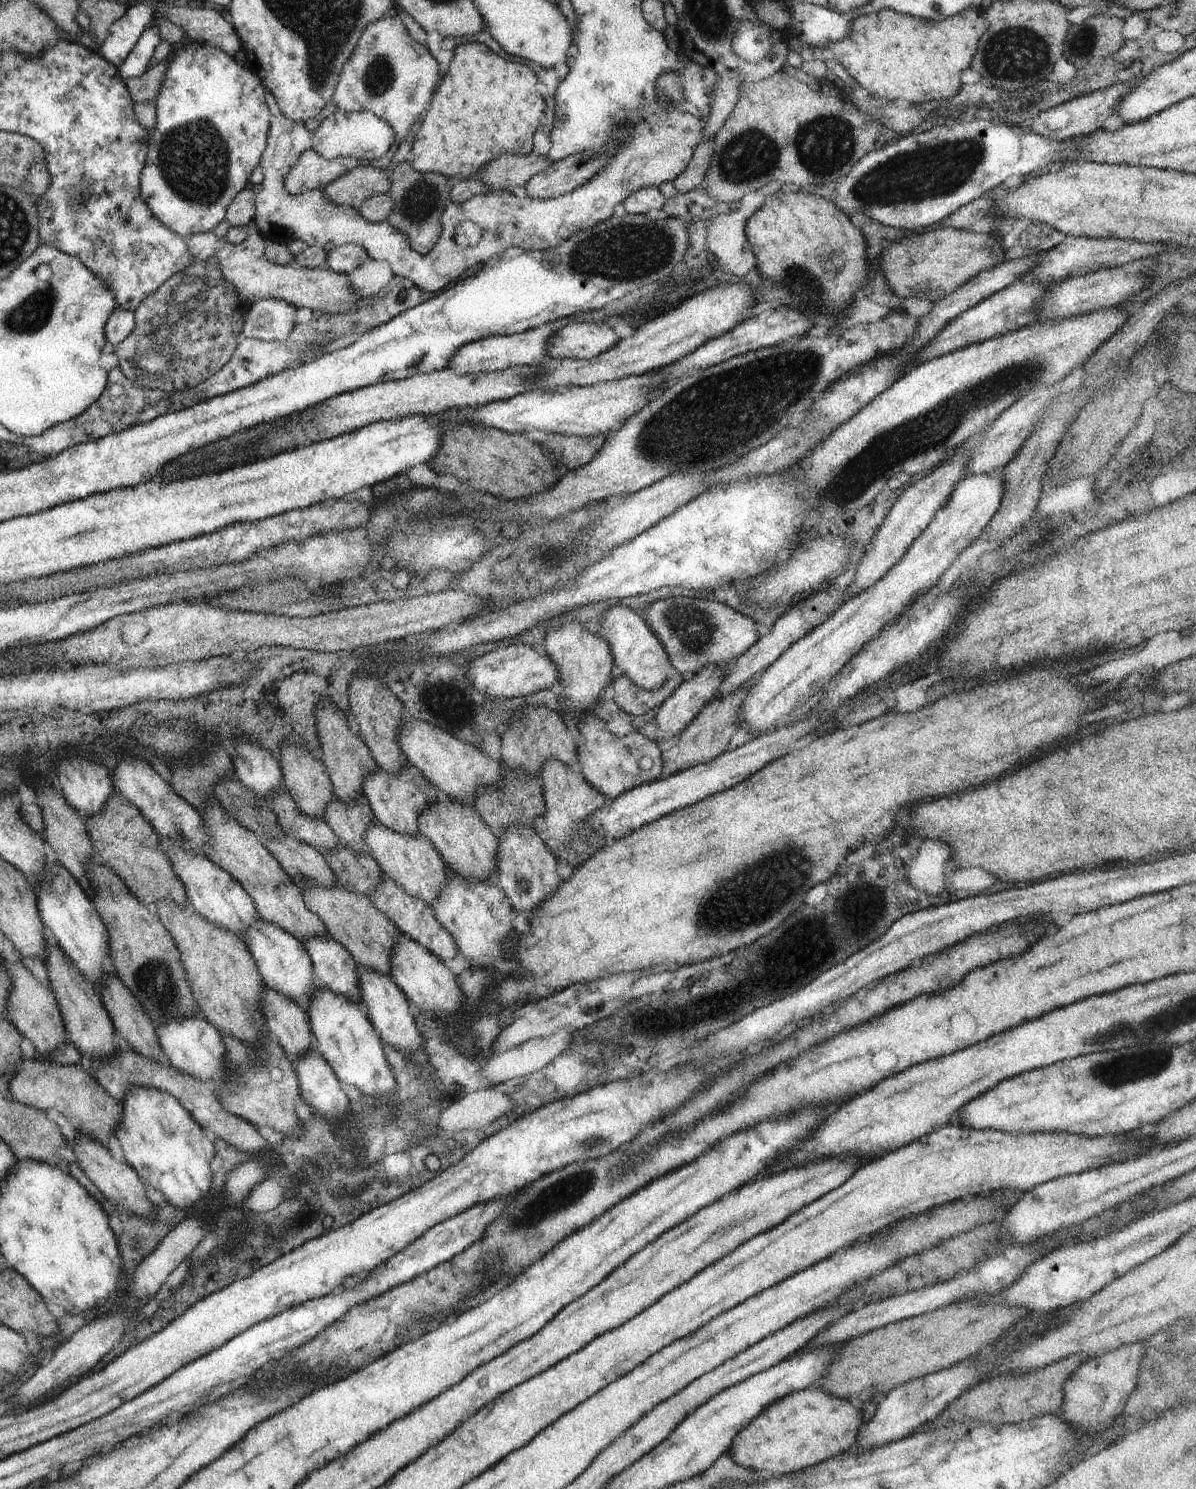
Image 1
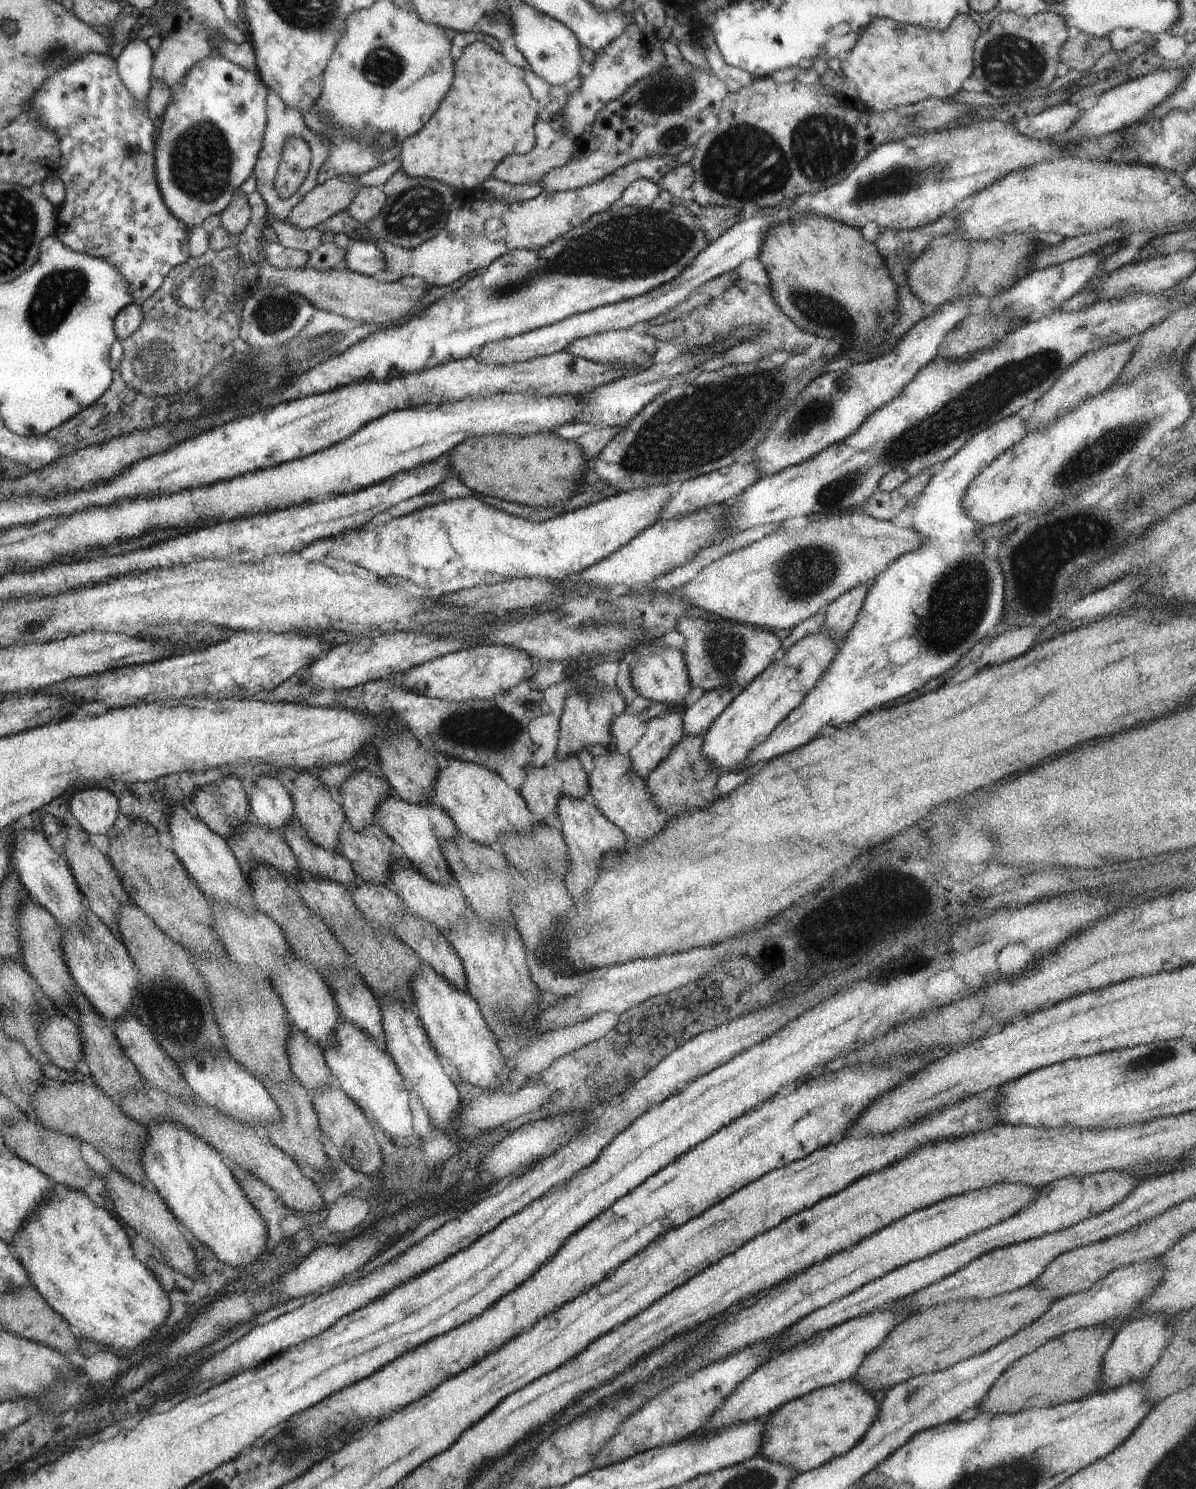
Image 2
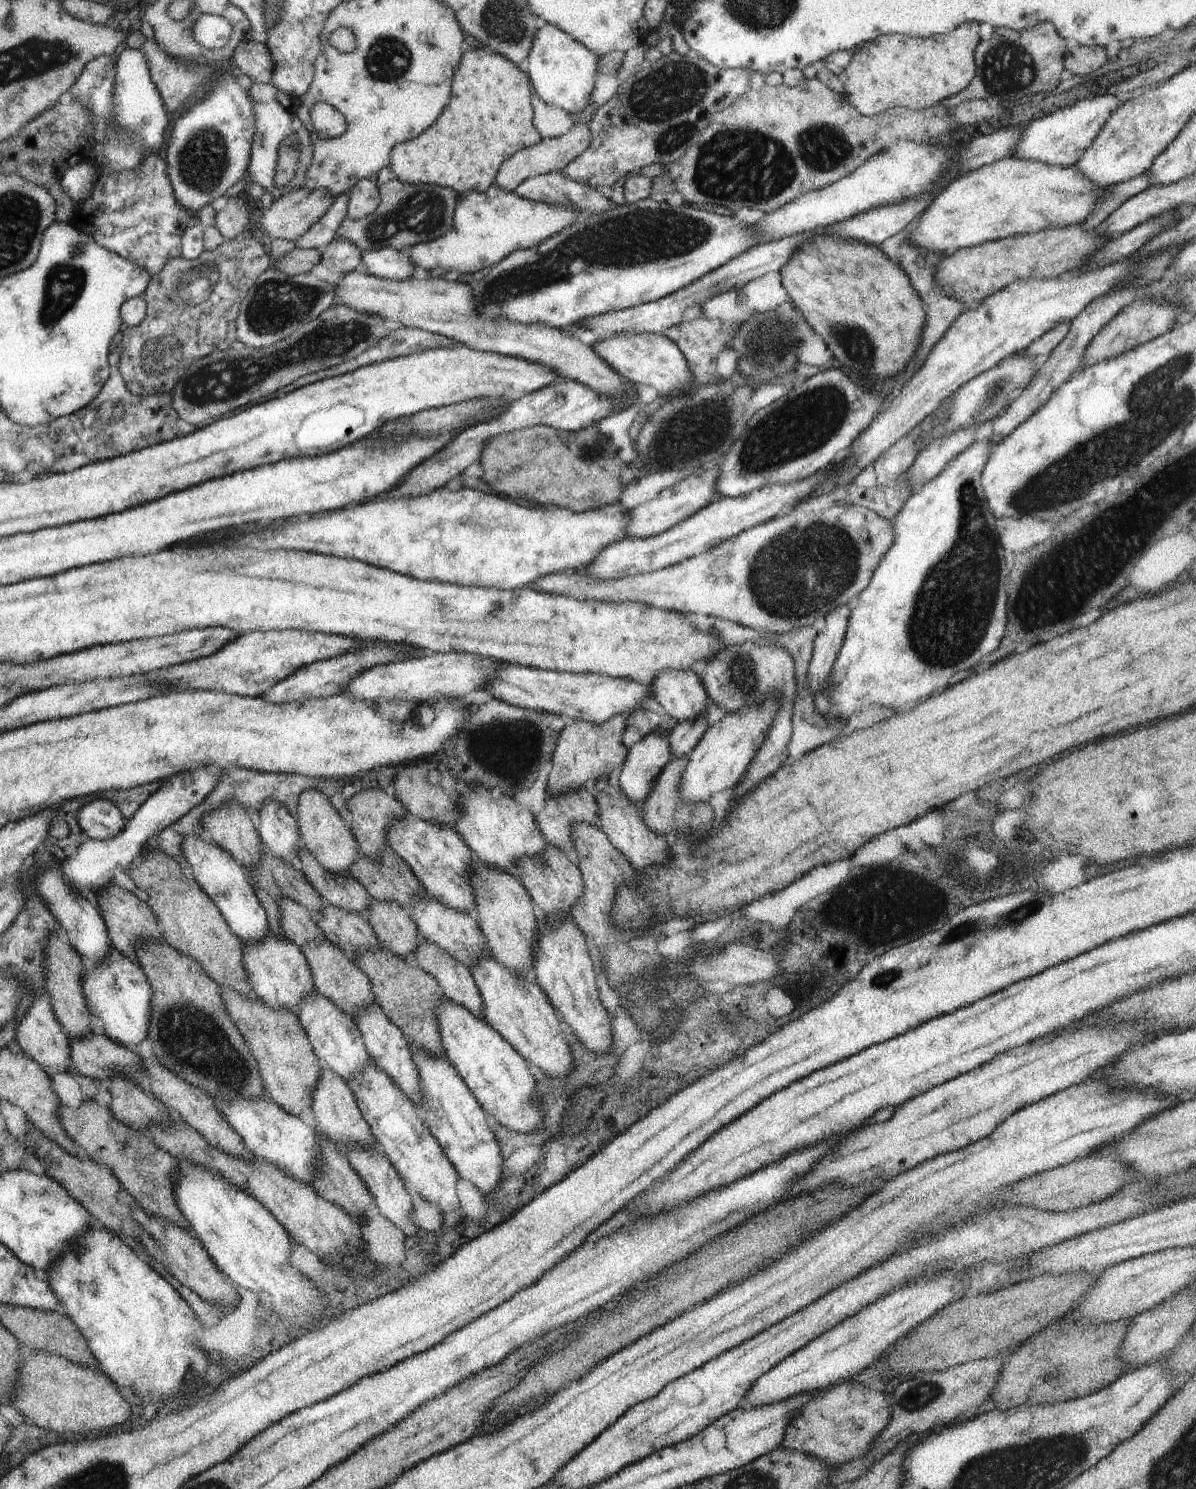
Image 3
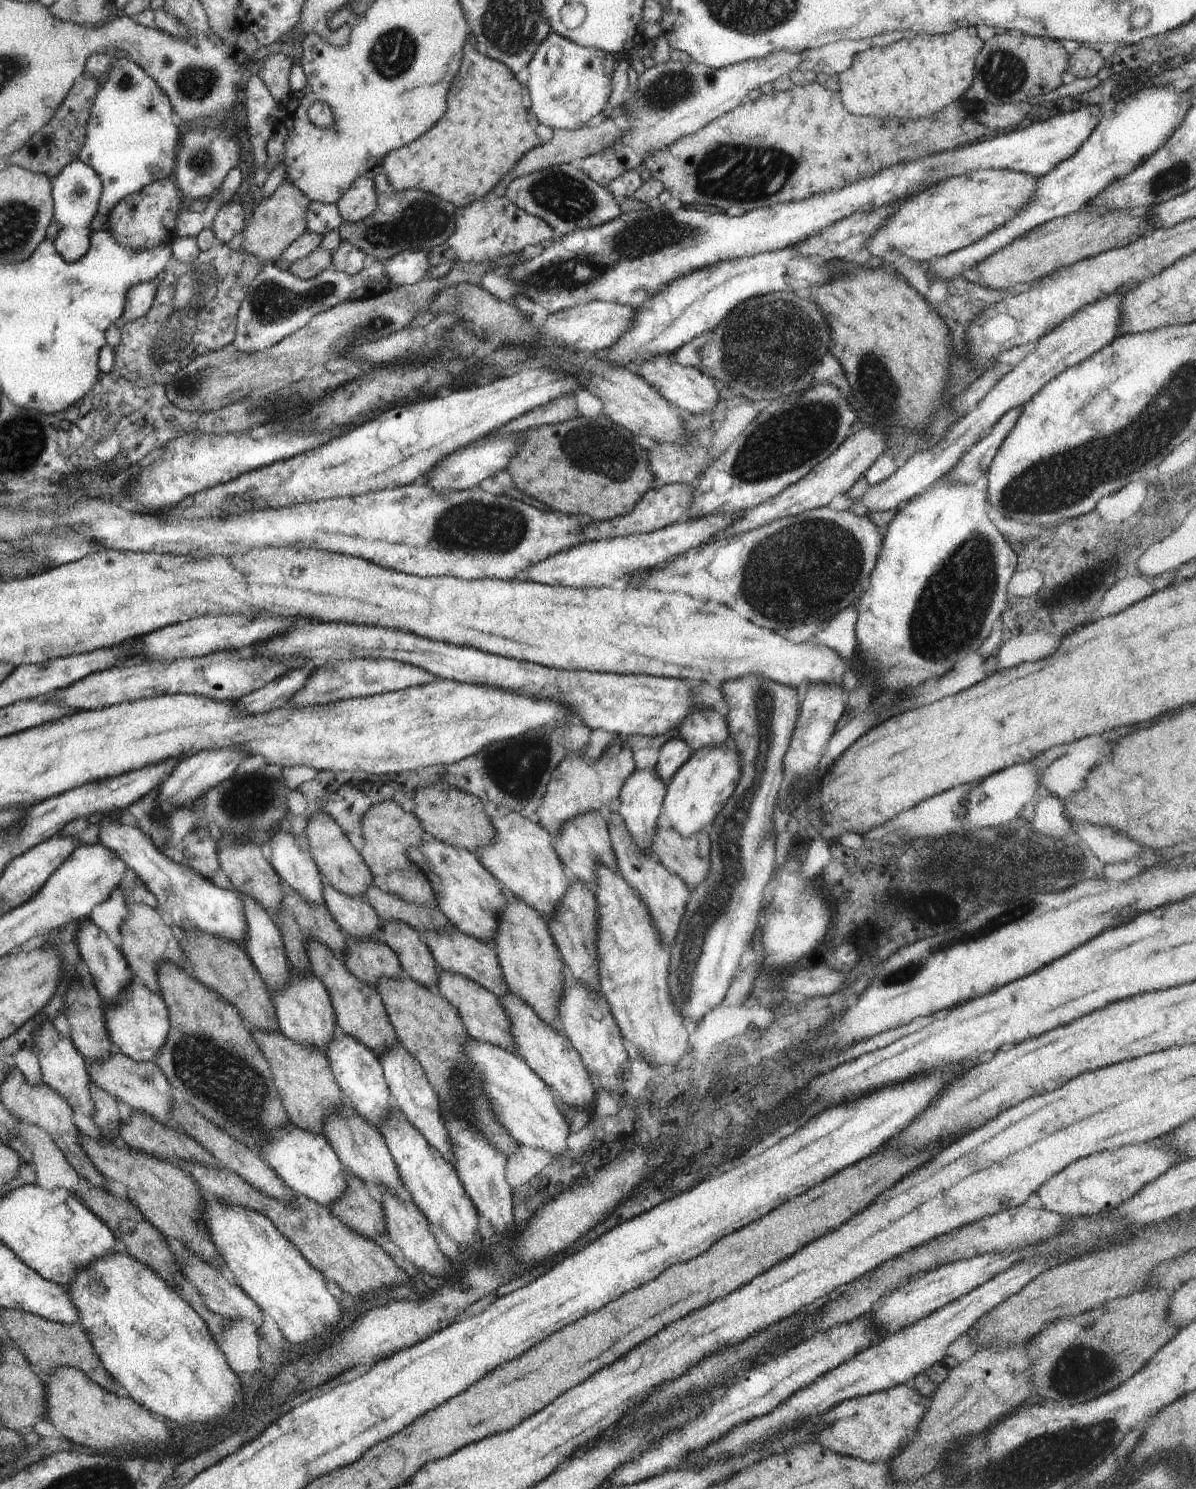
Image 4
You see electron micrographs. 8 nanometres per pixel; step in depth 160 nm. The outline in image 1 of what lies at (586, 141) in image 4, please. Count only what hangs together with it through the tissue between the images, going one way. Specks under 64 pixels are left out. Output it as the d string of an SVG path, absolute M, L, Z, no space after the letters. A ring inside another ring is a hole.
M534 153L524 156L500 155L484 165L471 178L478 178L494 192L512 191L515 186L525 186L535 174L544 172L551 164L552 162L548 158Z

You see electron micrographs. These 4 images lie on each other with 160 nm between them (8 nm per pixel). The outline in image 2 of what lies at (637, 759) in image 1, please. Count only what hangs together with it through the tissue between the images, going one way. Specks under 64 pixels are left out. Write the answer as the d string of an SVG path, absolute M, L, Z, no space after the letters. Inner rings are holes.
M610 746L600 749L594 753L594 768L587 774L590 794L596 802L596 808L608 820L620 827L628 839L639 841L648 838L661 828L670 818L664 810L657 807L657 802L651 790L633 767L632 759L628 755L620 754Z

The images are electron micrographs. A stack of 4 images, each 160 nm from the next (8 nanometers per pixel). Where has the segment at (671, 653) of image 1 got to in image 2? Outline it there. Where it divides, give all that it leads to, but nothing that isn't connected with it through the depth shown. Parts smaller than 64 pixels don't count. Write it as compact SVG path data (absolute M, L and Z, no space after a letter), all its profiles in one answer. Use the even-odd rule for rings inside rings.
M692 615L677 620L675 629L684 636L683 659L687 668L689 684L705 691L723 686L737 694L782 652L781 642L766 628L752 627L724 619L724 622L704 620Z

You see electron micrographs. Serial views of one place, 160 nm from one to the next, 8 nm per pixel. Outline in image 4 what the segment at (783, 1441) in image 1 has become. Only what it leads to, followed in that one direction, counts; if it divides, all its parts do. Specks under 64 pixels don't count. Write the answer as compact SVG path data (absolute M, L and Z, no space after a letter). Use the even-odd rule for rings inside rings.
M904 1383L882 1392L856 1396L836 1403L828 1412L818 1416L819 1421L815 1424L815 1433L811 1440L832 1452L867 1463L888 1461L904 1449L908 1437L915 1435L925 1412L924 1400L926 1398L915 1388L908 1388Z

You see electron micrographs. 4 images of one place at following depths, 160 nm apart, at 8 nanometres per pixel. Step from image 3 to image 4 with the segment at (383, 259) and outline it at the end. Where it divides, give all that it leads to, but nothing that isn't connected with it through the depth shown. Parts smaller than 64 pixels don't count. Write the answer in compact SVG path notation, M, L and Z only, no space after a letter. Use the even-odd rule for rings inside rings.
M404 251L382 261L383 271L389 276L392 286L413 285L424 278L426 269L431 266L422 251Z

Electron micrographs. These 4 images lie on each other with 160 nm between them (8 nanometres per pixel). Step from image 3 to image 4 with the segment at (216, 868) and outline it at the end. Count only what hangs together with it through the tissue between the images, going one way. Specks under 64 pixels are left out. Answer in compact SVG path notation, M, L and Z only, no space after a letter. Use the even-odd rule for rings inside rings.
M238 892L238 894L243 904L245 921L247 922L243 949L247 952L247 955L258 969L258 972L261 974L267 986L272 988L272 990L279 989L287 985L289 976L292 975L290 966L288 966L285 946L283 945L279 928L275 924L274 919L265 911L265 908L260 906L259 902L256 902L255 898L240 892Z

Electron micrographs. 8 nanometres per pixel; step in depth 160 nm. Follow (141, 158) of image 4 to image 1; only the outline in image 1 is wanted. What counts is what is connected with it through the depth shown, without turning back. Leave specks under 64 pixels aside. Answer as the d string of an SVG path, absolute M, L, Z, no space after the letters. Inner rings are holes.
M150 26L144 30L136 46L132 48L124 62L117 67L123 79L141 77L150 68L150 59L154 54L154 48L160 44L160 40L162 37L158 27Z

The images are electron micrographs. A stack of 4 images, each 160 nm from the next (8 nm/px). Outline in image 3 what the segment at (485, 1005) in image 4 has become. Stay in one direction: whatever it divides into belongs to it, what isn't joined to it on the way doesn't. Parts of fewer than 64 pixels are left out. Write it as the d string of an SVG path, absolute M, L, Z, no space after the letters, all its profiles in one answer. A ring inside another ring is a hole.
M422 936L419 937L412 961L438 982L450 1002L464 1006L474 1018L484 1020L481 991L464 964L456 962L451 954L446 954Z

